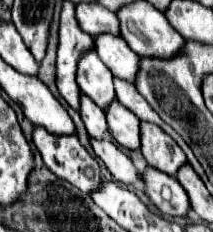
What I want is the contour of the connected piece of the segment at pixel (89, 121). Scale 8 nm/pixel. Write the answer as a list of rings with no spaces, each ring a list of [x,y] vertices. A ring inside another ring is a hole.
[[[81,94],[79,114],[81,114],[81,120],[83,120],[87,132],[93,138],[111,138],[103,110],[99,106],[95,106],[95,102],[91,102],[91,98],[87,98],[85,94]]]

